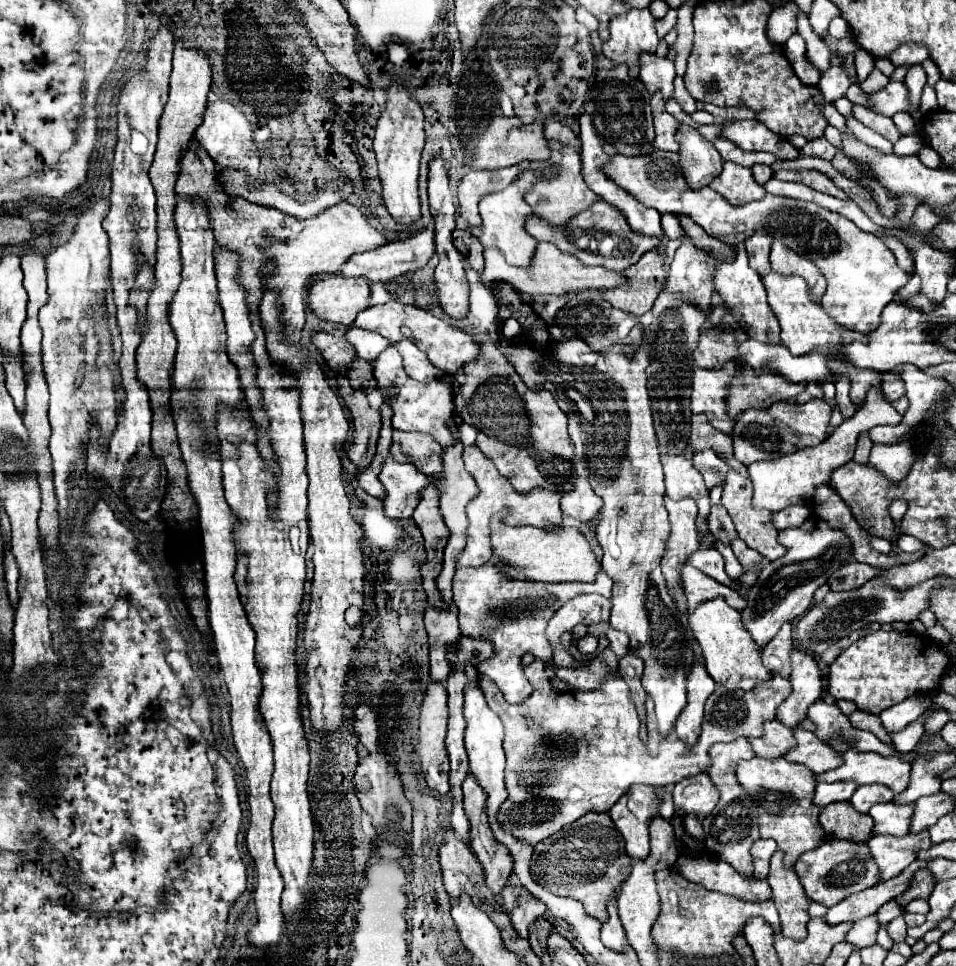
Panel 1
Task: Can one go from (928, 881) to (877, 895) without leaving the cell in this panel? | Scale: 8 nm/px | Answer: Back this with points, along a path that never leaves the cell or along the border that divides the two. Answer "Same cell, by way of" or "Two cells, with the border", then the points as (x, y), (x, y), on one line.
Two cells, with the border (894, 900), (896, 896), (903, 894), (907, 890), (907, 887), (910, 885), (911, 882), (911, 877), (918, 870), (921, 870), (922, 868), (926, 867)

